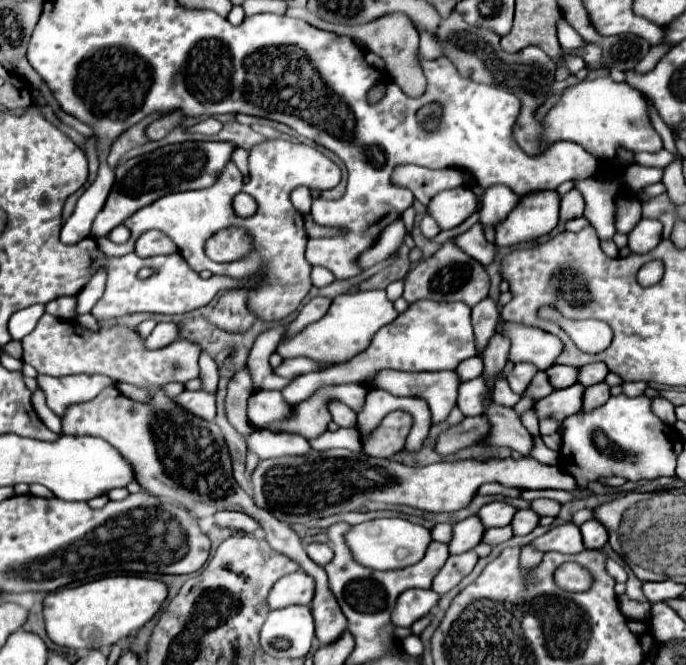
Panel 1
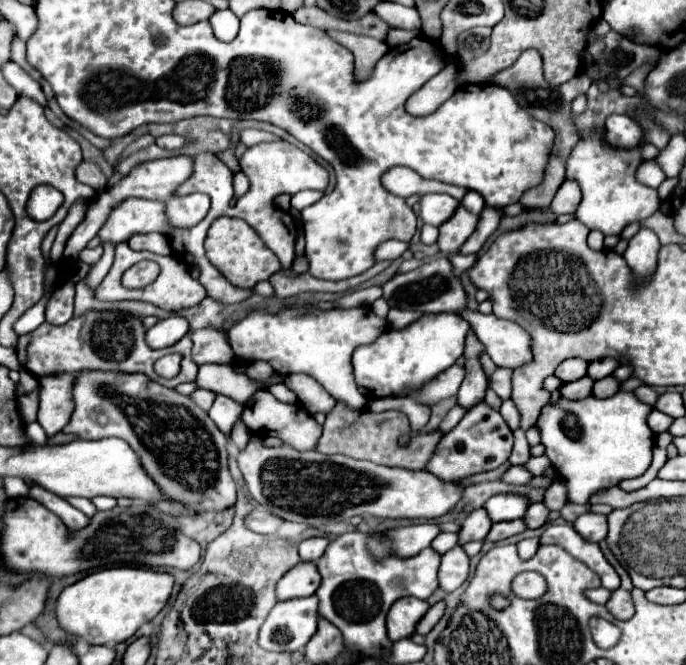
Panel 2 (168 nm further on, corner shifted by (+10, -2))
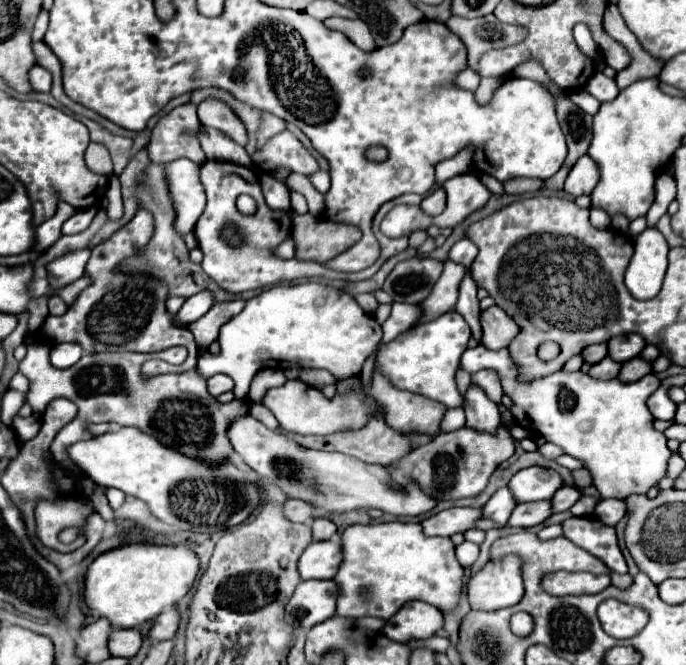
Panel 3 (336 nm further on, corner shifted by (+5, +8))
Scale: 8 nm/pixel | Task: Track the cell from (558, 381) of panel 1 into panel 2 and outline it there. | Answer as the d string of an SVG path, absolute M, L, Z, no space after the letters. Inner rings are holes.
M572 358L572 360L564 360L558 368L556 368L556 376L560 376L560 380L566 382L574 382L586 376L588 370L588 362L582 358Z

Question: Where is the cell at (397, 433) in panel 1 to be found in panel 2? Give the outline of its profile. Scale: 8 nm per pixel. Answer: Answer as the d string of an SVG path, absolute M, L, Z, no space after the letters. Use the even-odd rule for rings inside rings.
M338 402L328 414L324 422L324 434L316 444L316 452L320 454L344 454L356 460L370 460L384 466L408 468L408 470L424 470L428 456L432 456L436 442L440 442L442 434L418 434L410 430L408 418L402 412L372 412L368 408L352 410L346 404ZM400 436L408 436L408 444L400 444Z

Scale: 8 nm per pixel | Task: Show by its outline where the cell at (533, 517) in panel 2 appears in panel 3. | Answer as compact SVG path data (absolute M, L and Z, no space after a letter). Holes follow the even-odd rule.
M563 486L559 488L553 498L551 498L551 508L553 512L565 512L569 510L577 500L581 498L581 492L575 486Z

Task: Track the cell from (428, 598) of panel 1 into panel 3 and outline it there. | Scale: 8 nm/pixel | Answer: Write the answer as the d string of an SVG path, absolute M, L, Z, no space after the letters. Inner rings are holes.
M411 600L397 614L393 614L381 628L381 634L395 640L407 642L409 638L431 638L443 626L443 616L431 604Z

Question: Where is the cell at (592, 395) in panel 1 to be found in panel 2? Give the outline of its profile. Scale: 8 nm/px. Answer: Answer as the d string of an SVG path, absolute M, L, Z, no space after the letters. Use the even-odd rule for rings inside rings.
M606 376L606 378L602 378L602 380L598 380L596 384L594 384L594 396L598 396L598 398L610 398L610 396L614 396L616 392L620 390L620 382L614 378L614 376Z

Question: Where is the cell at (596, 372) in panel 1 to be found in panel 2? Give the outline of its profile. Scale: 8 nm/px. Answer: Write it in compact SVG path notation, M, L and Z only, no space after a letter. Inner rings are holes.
M600 358L600 360L590 362L590 366L588 366L588 376L594 378L594 380L600 380L600 378L610 376L618 366L620 366L620 362L614 360L614 358Z

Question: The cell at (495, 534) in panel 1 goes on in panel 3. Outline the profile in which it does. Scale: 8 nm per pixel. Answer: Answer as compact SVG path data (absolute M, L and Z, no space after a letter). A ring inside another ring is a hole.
M543 500L543 502L527 502L527 504L517 504L515 510L509 516L509 526L521 526L521 528L529 528L535 524L545 522L551 516L551 502Z

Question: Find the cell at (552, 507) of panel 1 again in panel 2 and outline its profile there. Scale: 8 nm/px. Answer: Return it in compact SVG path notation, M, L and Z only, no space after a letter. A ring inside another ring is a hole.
M556 478L556 480L548 486L544 502L546 502L546 506L548 506L550 510L560 510L560 508L568 502L568 490L566 490L564 484L566 484L566 482L564 482L562 478Z

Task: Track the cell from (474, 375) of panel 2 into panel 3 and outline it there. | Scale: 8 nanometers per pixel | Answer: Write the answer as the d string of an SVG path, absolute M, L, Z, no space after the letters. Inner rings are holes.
M469 384L465 396L463 396L463 408L465 408L465 416L467 416L467 424L475 430L483 430L483 432L495 432L501 418L499 418L499 410L497 404L493 404L493 400L489 400L489 396L485 396L481 392L481 388L473 388L473 384Z

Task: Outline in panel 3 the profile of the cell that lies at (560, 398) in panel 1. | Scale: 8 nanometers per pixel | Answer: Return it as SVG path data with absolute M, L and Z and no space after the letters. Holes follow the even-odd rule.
M605 358L605 360L597 362L597 364L593 364L587 374L593 376L593 378L597 378L597 380L611 380L611 378L617 376L619 368L621 368L619 362L613 362L611 358Z

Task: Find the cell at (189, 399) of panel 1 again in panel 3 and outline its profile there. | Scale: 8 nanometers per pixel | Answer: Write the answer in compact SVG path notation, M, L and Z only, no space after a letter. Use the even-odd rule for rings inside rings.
M225 374L211 376L211 378L207 380L207 390L209 390L211 396L217 398L219 394L223 394L223 392L227 392L227 390L233 390L233 380L231 380L229 376L225 376Z

